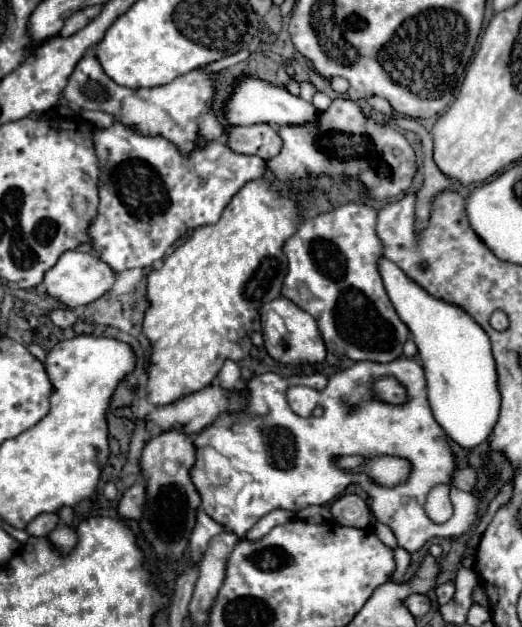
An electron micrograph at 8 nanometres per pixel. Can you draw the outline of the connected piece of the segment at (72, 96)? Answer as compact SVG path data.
M87 53L83 61L79 61L79 65L75 67L75 73L69 77L63 95L73 107L105 111L117 117L117 121L121 121L129 129L147 137L163 137L171 141L183 155L189 155L195 147L201 145L201 141L215 141L225 131L217 115L211 111L217 77L217 73L195 69L163 87L127 89L107 77L97 57L93 53Z

